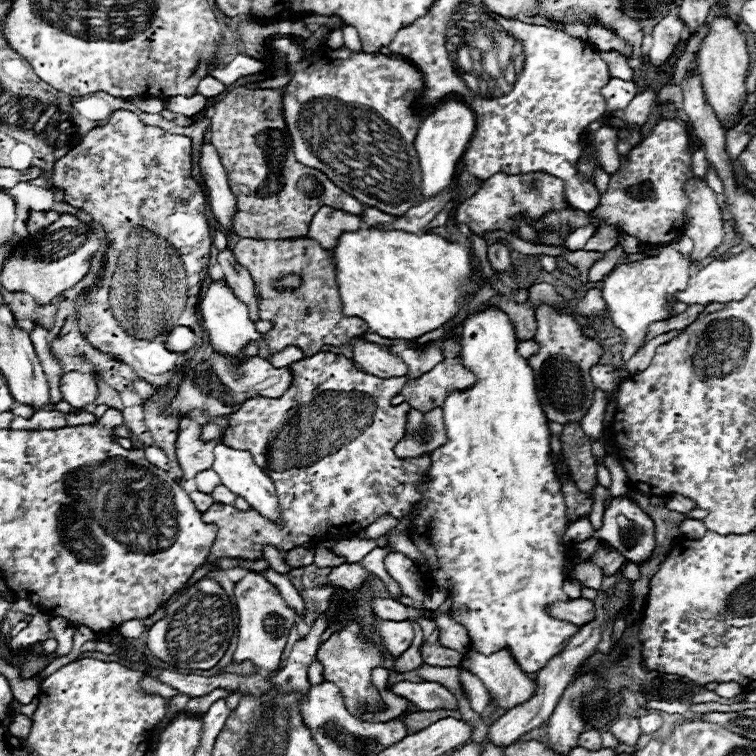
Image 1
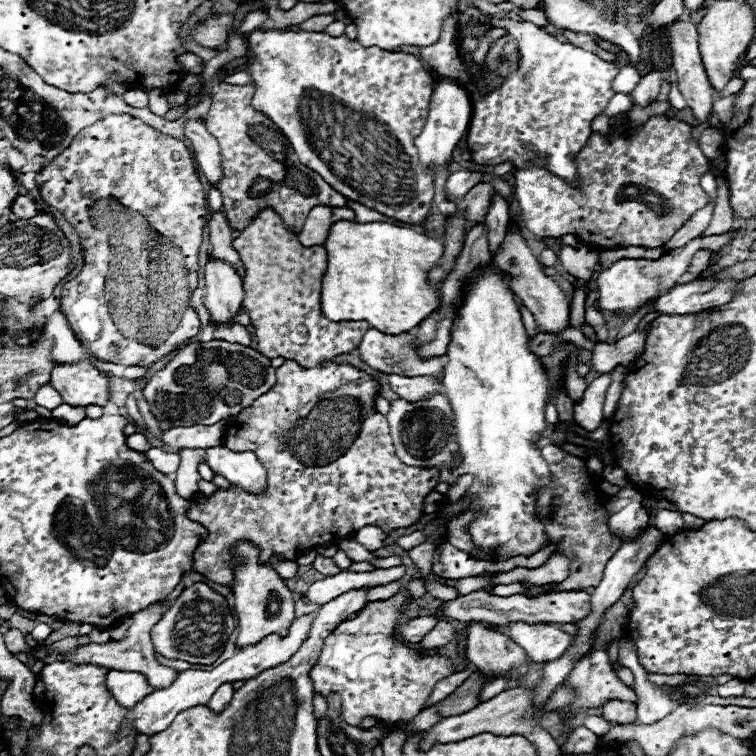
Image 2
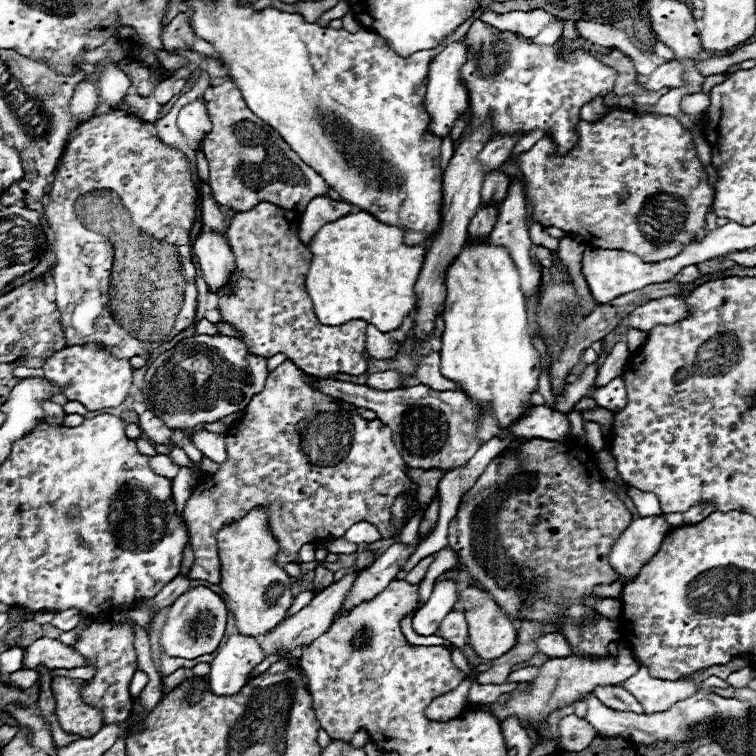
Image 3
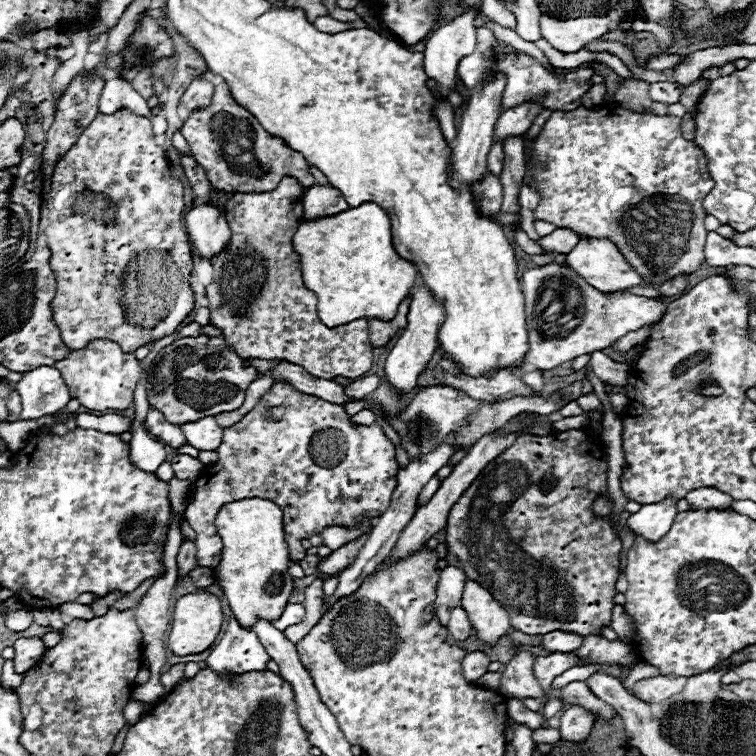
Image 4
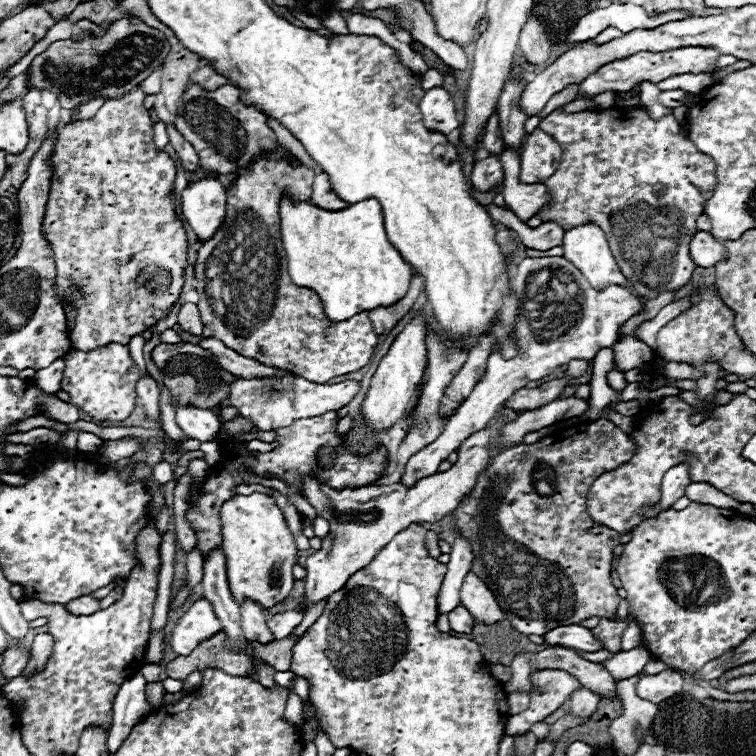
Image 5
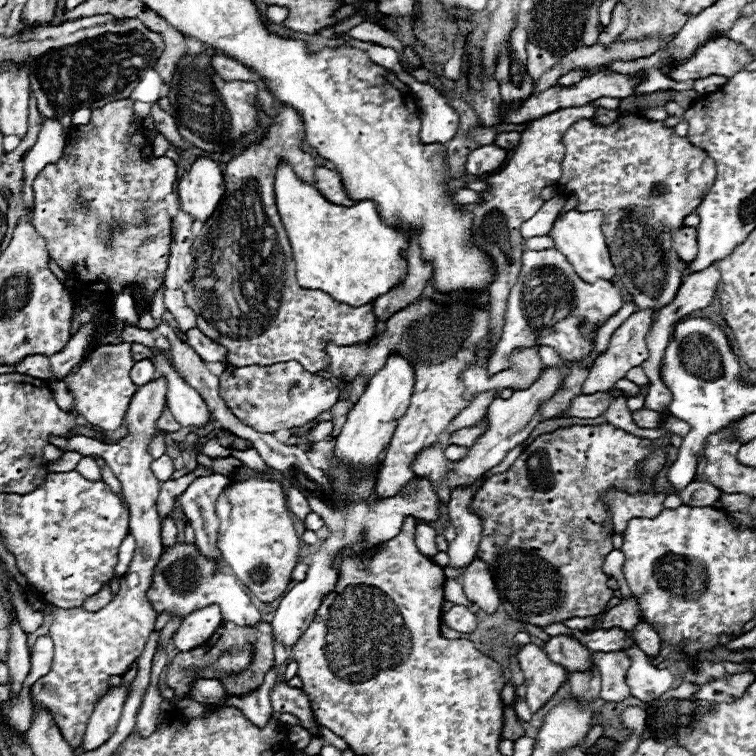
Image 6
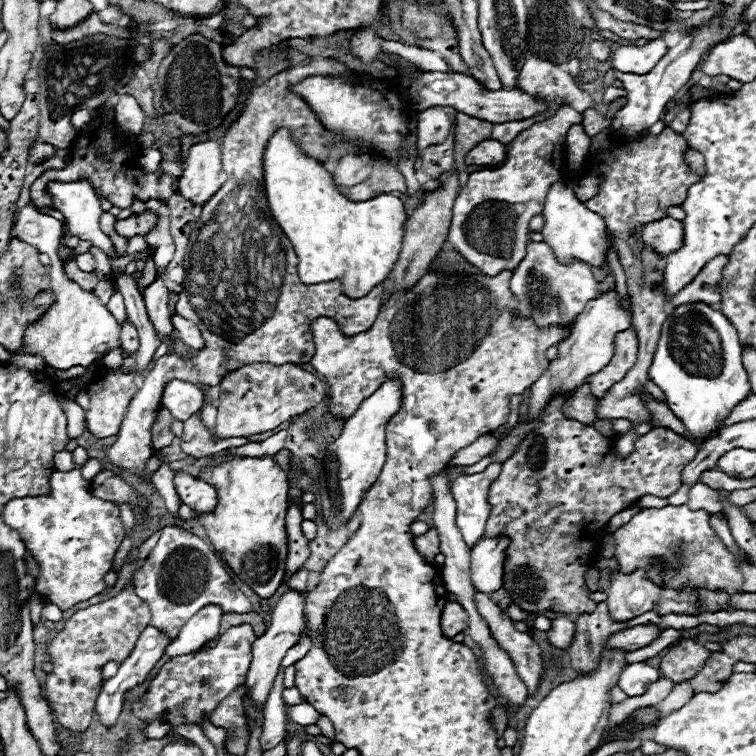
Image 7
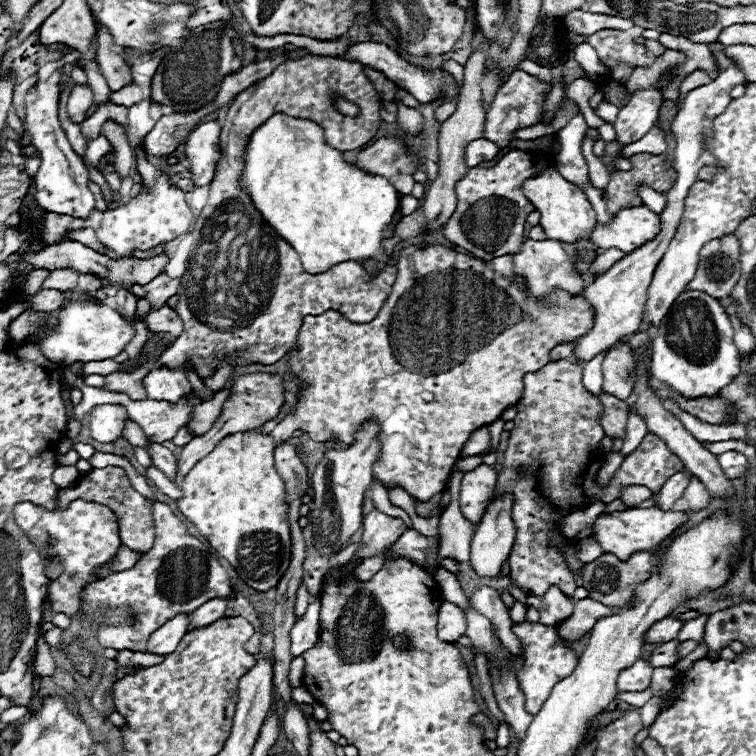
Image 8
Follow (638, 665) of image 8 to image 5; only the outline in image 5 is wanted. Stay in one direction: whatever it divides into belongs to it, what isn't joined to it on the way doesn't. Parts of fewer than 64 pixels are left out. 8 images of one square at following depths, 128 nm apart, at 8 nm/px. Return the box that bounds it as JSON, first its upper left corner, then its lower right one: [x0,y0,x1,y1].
[620,622,684,704]

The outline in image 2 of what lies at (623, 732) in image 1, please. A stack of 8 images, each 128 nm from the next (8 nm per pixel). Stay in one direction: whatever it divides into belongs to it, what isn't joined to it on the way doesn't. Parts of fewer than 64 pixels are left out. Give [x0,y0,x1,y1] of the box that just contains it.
[602,700,636,724]

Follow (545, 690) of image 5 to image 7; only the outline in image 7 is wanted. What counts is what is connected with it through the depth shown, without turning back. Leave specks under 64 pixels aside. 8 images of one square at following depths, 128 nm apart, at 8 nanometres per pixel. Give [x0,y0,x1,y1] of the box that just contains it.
[476,592,544,694]

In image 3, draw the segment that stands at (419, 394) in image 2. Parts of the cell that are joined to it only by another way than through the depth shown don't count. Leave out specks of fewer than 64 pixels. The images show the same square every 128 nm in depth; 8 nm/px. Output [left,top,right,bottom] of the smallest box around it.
[366,370,400,390]

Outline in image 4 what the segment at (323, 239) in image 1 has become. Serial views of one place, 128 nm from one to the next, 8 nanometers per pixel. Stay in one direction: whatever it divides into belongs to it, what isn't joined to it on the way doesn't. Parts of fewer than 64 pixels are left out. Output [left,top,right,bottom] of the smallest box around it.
[304,184,350,220]

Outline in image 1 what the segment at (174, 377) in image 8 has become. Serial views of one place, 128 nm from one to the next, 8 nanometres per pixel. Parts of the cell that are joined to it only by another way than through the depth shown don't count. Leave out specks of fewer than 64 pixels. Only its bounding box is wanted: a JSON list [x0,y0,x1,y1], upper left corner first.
[212,444,280,520]

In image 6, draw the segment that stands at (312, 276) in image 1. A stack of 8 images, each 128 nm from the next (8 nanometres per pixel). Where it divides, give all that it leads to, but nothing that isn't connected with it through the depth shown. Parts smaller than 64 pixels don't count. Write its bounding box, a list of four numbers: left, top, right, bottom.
[184,106,378,374]

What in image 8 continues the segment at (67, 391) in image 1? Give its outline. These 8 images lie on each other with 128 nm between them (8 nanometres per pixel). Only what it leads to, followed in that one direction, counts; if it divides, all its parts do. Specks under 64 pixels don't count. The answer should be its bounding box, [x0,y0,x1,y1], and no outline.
[88,404,126,442]

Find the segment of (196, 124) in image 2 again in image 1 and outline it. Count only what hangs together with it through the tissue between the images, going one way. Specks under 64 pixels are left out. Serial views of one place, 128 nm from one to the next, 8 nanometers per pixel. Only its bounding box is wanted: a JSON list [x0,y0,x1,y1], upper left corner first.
[200,140,236,230]

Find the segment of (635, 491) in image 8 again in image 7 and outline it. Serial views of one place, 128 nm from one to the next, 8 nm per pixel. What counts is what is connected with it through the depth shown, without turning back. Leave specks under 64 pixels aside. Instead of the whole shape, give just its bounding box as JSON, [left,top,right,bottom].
[634,496,666,508]

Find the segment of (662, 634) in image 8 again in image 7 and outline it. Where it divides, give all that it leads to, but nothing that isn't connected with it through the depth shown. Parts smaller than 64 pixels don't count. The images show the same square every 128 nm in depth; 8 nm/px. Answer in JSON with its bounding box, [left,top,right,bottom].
[608,624,662,652]

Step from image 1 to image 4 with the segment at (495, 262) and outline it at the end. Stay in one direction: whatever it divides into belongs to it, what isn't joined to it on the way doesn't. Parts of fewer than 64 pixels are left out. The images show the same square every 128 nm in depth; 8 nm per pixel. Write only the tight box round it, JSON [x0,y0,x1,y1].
[488,142,504,174]

